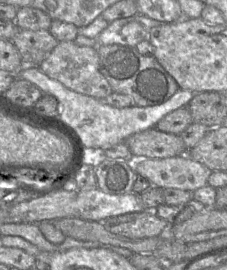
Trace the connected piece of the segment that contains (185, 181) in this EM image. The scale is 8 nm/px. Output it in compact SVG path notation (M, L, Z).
M188 151L185 155L178 155L169 158L148 158L135 157L133 170L137 175L145 177L151 185L158 188L175 188L184 191L194 192L195 190L207 185L211 170L205 165L193 160Z

